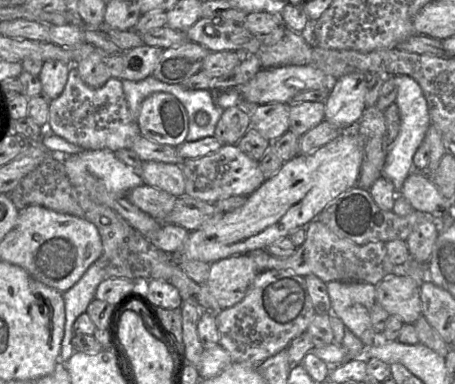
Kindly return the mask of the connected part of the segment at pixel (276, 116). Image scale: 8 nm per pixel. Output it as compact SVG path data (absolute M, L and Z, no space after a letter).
M268 103L249 110L252 127L273 142L289 131L289 103Z

